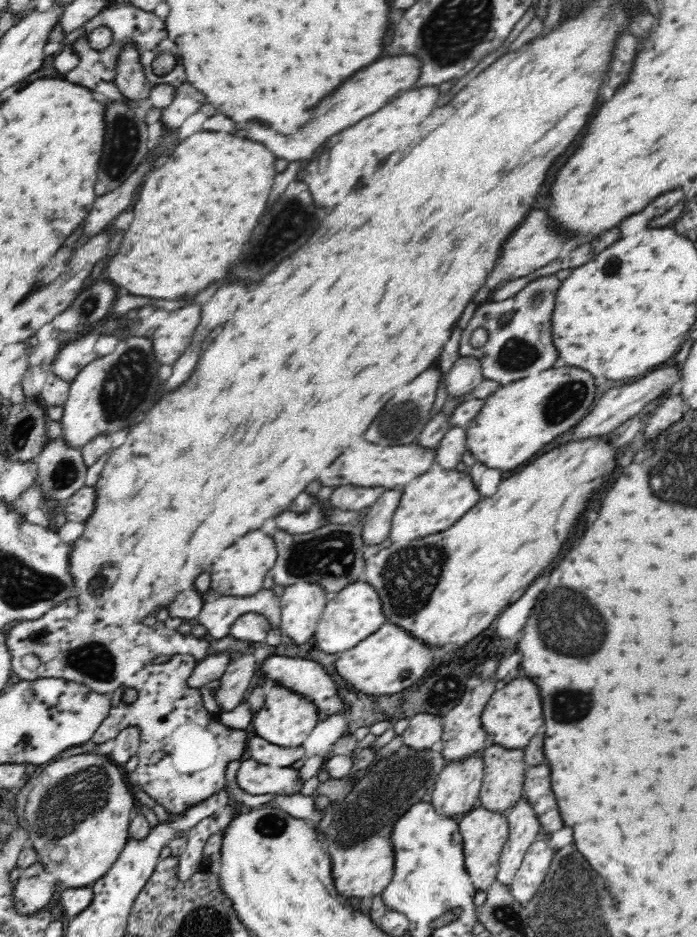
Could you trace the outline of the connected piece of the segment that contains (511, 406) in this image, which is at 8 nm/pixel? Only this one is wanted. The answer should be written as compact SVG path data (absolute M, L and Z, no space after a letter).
M564 364L502 385L484 399L484 406L466 428L466 448L488 468L510 474L562 432L576 426L590 412L594 398L596 382L592 374Z

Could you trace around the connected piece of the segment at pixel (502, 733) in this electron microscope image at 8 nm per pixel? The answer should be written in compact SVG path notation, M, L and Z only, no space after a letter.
M530 678L512 679L490 696L482 714L482 727L488 736L494 736L494 743L504 745L506 749L522 749L528 746L539 728L544 727L540 688Z

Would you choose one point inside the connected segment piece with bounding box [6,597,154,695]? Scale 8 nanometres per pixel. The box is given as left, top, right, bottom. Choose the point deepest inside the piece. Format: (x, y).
(69, 641)

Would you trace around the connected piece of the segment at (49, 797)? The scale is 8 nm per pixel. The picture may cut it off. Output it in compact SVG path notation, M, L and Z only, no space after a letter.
M86 753L66 760L52 760L40 776L34 778L36 784L32 784L24 806L28 843L36 850L46 870L68 889L90 887L98 882L118 861L130 840L129 824L137 806L132 788L120 770L120 765L110 757Z

